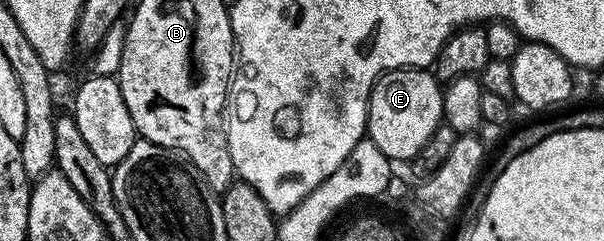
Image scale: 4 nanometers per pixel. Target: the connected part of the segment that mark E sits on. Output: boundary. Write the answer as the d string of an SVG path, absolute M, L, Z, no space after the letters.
M404 68L402 70L389 70L377 79L374 88L371 89L371 99L367 105L367 129L365 134L366 137L373 140L373 144L377 144L377 148L381 148L381 152L385 152L387 158L394 160L396 163L403 162L403 164L407 164L410 163L412 158L417 156L417 152L421 152L421 148L425 148L425 140L429 140L429 136L433 136L433 132L437 132L437 128L443 121L443 90L441 89L440 82L437 81L430 69Z

